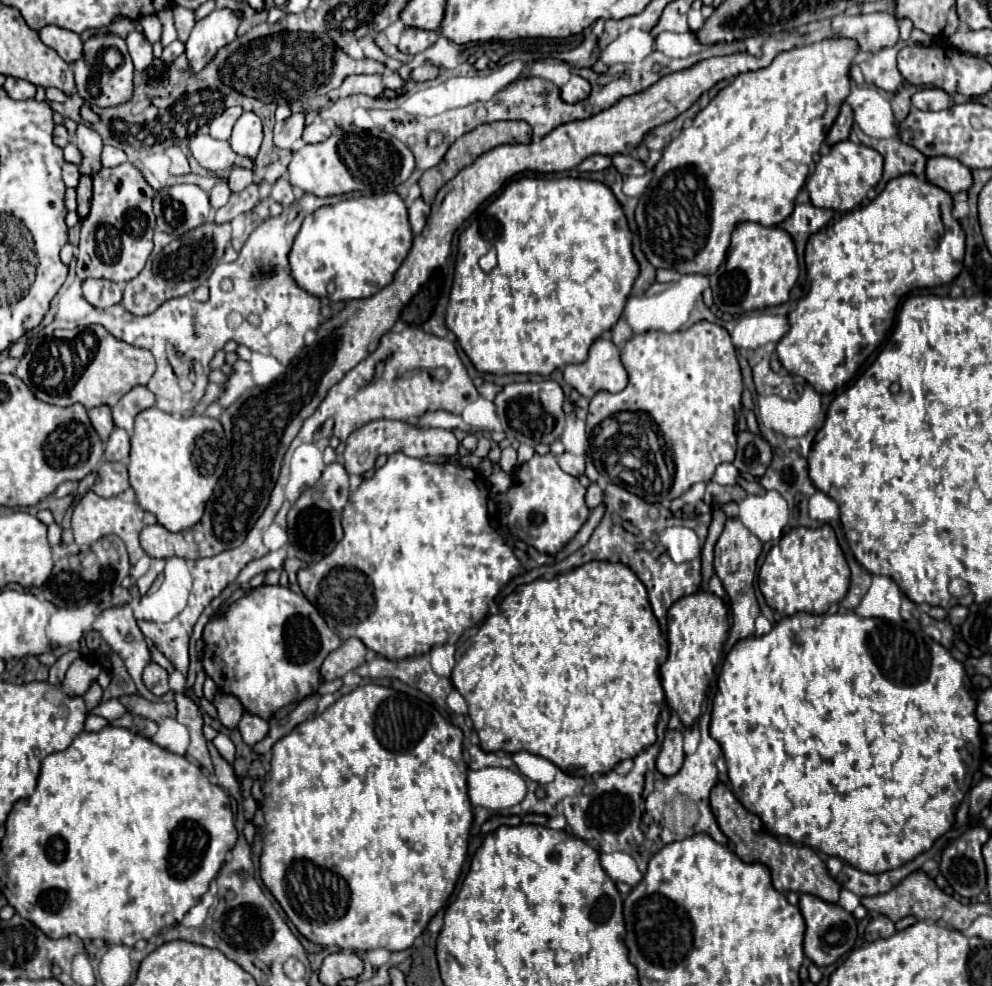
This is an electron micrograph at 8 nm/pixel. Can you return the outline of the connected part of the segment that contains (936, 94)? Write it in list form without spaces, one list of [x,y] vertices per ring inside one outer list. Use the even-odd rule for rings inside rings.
[[[923,88],[911,96],[911,106],[919,110],[943,110],[943,108],[953,106],[953,100],[943,90]]]

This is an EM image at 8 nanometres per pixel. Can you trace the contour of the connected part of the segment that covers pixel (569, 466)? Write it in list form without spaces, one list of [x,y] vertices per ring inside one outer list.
[[[563,452],[561,456],[557,456],[557,462],[561,466],[561,470],[565,470],[571,476],[581,476],[585,472],[585,458],[583,456],[573,456]]]

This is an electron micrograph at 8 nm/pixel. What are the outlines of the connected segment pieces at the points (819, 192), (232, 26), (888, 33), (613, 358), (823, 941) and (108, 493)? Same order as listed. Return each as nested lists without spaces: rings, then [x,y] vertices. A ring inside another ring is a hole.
[[[843,140],[833,144],[829,154],[821,156],[815,164],[813,174],[807,180],[807,190],[811,194],[811,202],[817,208],[829,208],[837,212],[849,212],[865,200],[867,192],[881,180],[883,174],[883,156],[869,146],[853,144],[851,140]]]
[[[217,8],[195,24],[187,40],[187,58],[193,70],[201,70],[215,52],[235,40],[239,18],[231,8]]]
[[[873,12],[873,14],[857,14],[845,16],[839,14],[831,20],[835,34],[845,36],[859,42],[863,52],[877,52],[881,48],[893,46],[899,40],[897,18],[887,12]]]
[[[597,338],[585,362],[567,364],[563,378],[585,398],[593,398],[599,390],[621,392],[627,386],[627,372],[619,360],[619,348],[609,338]]]
[[[801,894],[801,898],[799,898],[799,910],[801,910],[801,914],[805,918],[805,924],[807,924],[805,940],[803,940],[803,950],[805,950],[805,956],[815,966],[819,966],[819,968],[821,966],[829,966],[839,956],[843,956],[845,952],[849,952],[853,948],[855,938],[857,938],[857,922],[839,904],[823,902],[821,898],[817,898],[813,894]]]
[[[103,462],[99,468],[99,478],[93,484],[93,492],[103,498],[117,496],[129,488],[129,476],[127,466],[123,462]]]

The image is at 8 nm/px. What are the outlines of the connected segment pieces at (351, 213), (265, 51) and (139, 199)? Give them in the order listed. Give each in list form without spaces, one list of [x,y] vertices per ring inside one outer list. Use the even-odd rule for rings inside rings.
[[[397,192],[346,198],[331,206],[321,206],[303,220],[303,226],[289,254],[291,274],[301,288],[305,288],[309,294],[319,298],[321,296],[329,296],[329,300],[367,298],[379,292],[381,288],[385,288],[387,284],[391,284],[395,270],[411,250],[411,242],[413,242],[413,232],[411,226],[407,226],[407,208]],[[331,282],[335,290],[329,294]]]
[[[279,32],[255,38],[237,48],[221,68],[223,84],[229,84],[243,96],[263,100],[265,104],[289,104],[295,100],[309,100],[325,96],[339,88],[351,74],[385,74],[385,66],[375,60],[355,60],[347,56],[329,36],[311,32]]]
[[[129,162],[119,164],[115,168],[103,168],[93,176],[91,210],[87,214],[87,220],[83,220],[81,242],[77,246],[77,276],[81,280],[107,278],[113,282],[127,282],[143,270],[153,250],[153,194],[155,190]],[[105,226],[109,226],[111,230],[105,230]],[[117,234],[121,246],[117,246]]]

